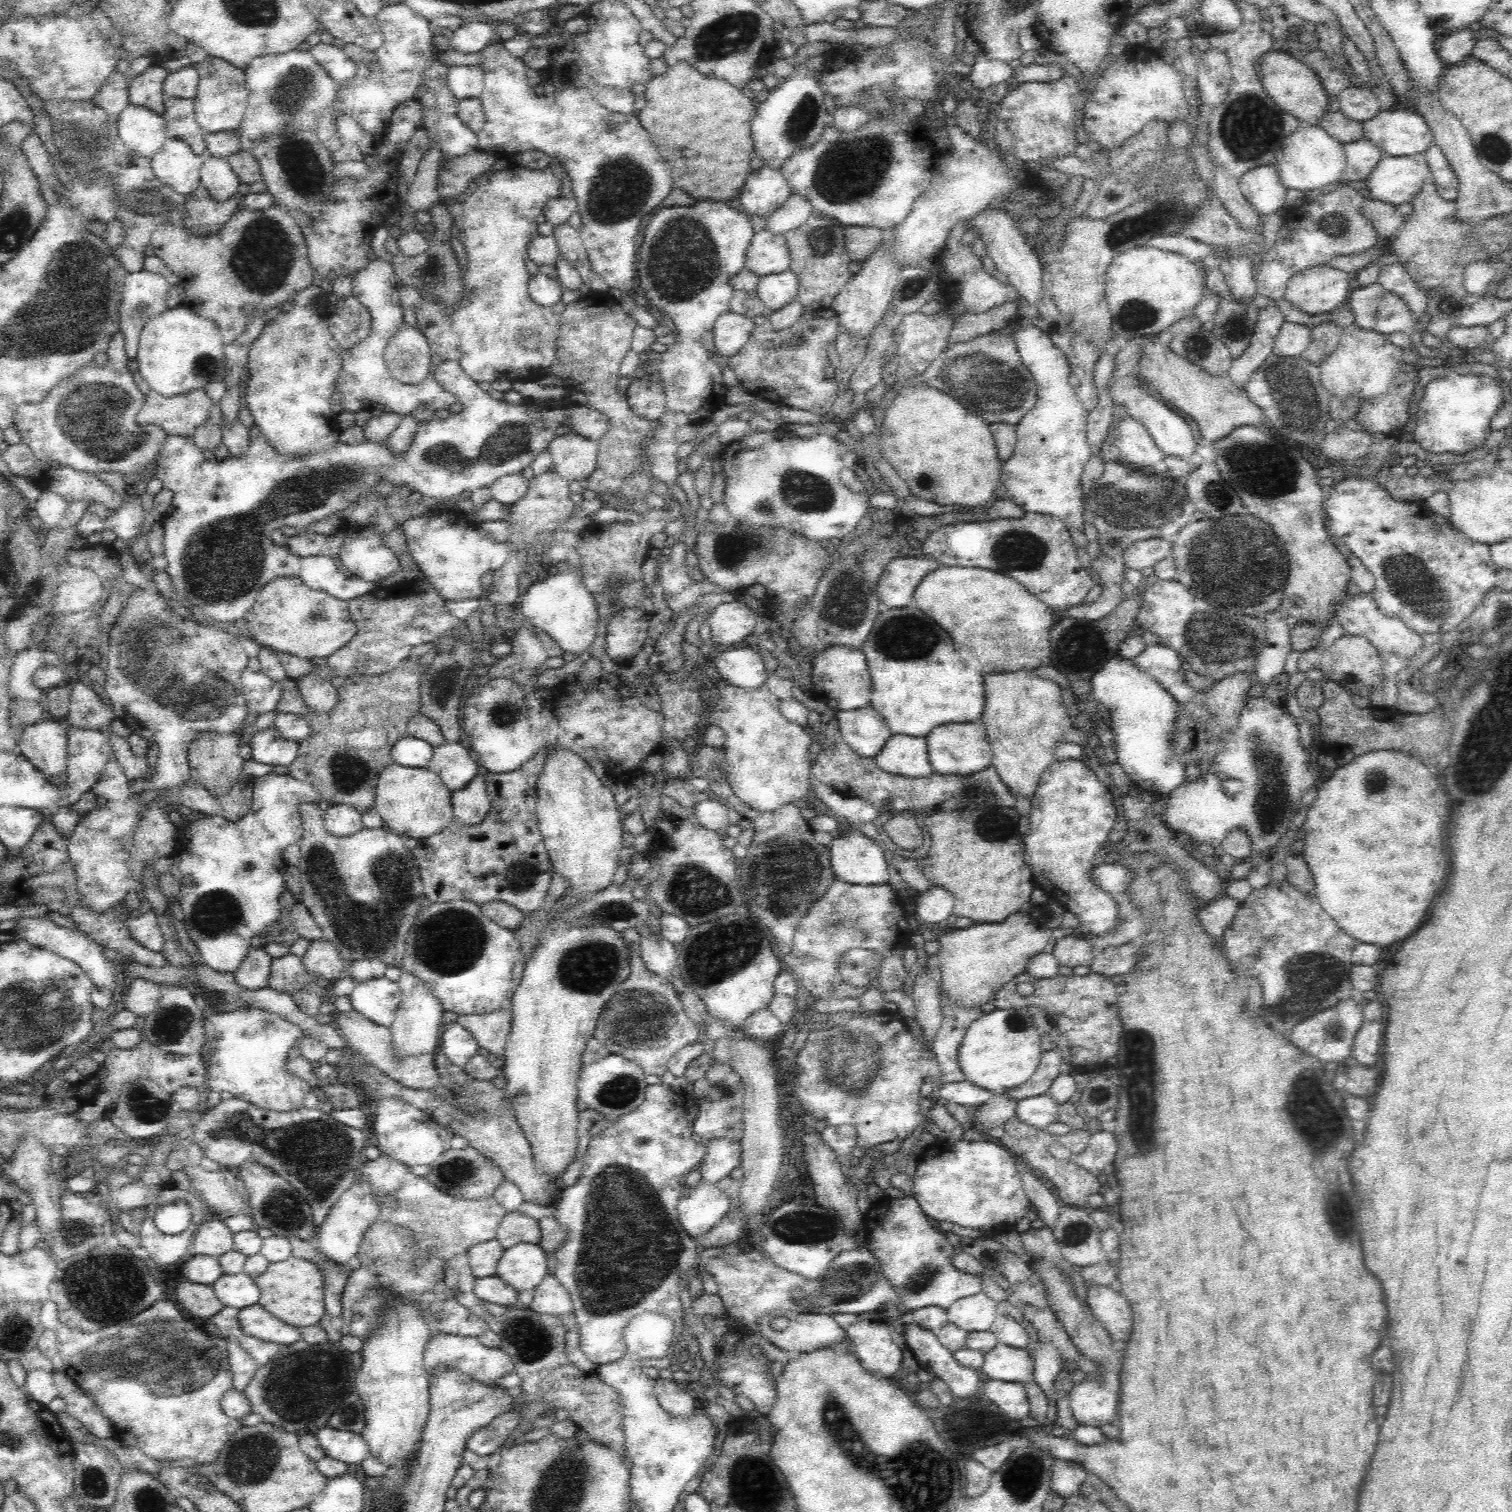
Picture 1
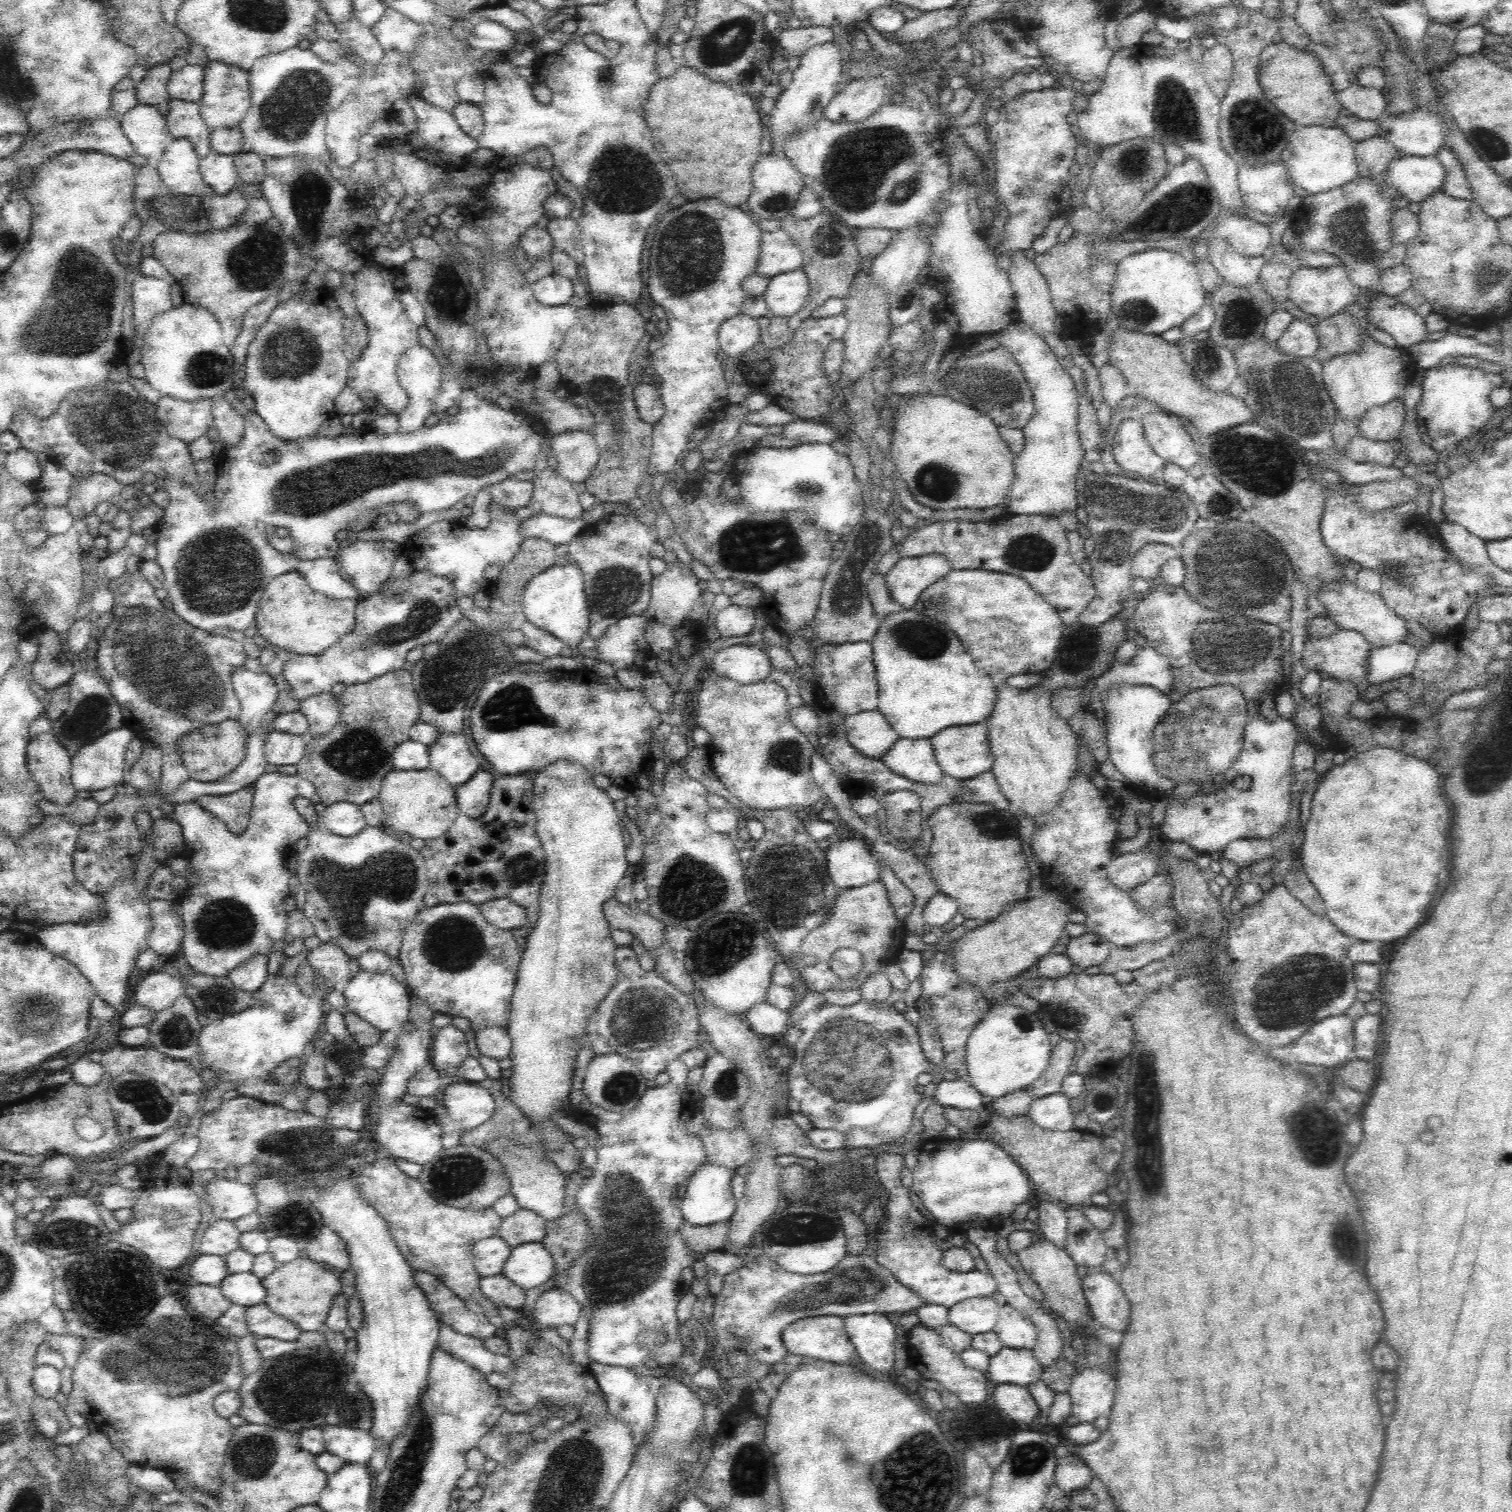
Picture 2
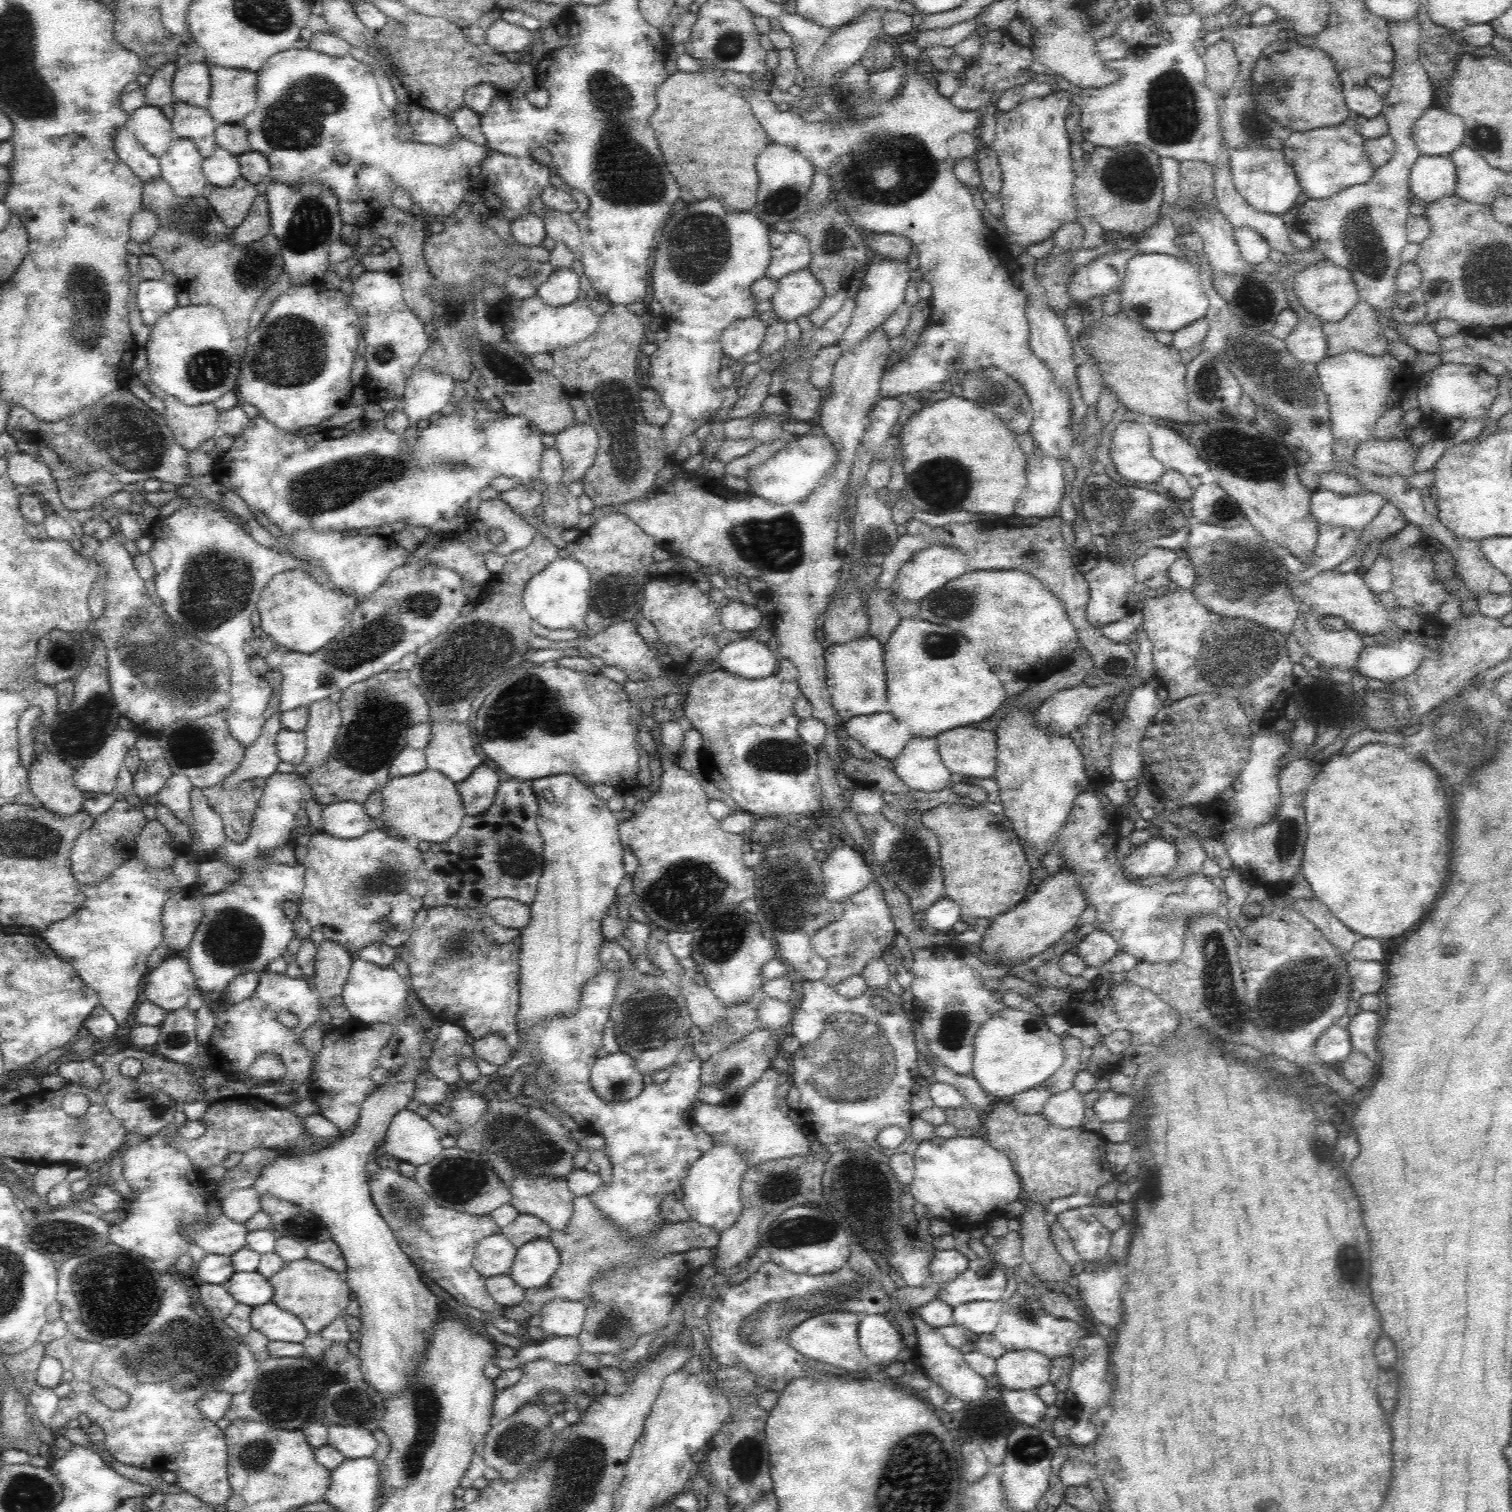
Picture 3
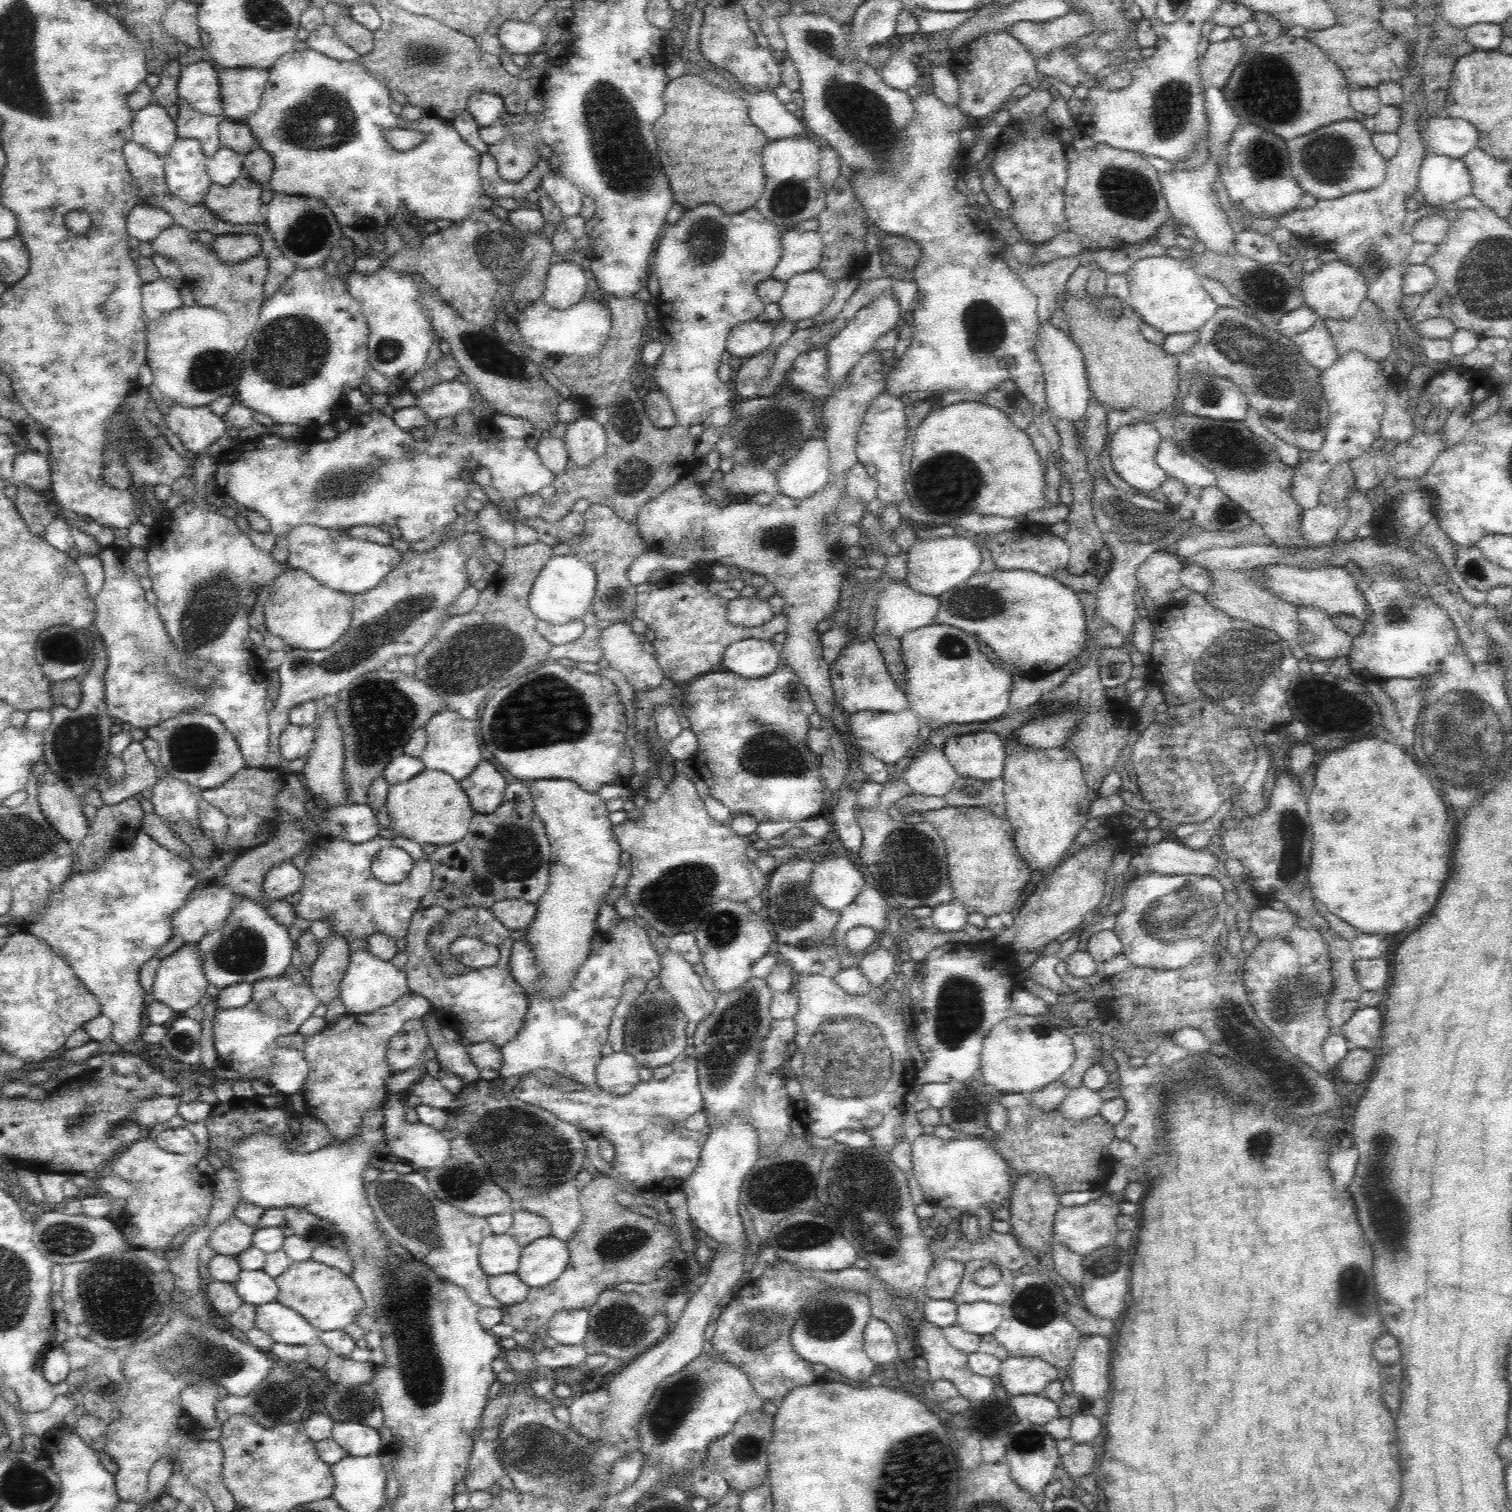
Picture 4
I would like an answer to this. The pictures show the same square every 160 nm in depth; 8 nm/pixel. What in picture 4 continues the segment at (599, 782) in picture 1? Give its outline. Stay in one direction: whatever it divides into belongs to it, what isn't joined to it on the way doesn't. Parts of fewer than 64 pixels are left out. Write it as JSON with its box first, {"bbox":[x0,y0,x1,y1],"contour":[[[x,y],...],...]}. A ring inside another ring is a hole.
{"bbox":[526,779,622,1000],"contour":[[[568,779],[536,780],[529,789],[550,843],[550,868],[548,886],[536,902],[536,916],[526,928],[526,936],[541,971],[537,994],[558,1000],[590,956],[598,911],[613,887],[622,849],[614,836],[606,801],[598,792],[585,791]]]}

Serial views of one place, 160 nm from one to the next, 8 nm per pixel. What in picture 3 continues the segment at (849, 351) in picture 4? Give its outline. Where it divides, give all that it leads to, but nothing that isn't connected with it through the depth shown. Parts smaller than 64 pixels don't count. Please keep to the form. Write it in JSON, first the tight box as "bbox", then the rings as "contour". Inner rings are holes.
{"bbox":[838,259,910,350],"contour":[[[884,259],[881,262],[874,263],[869,261],[866,272],[855,298],[855,309],[850,324],[846,327],[843,337],[838,342],[843,350],[852,348],[864,336],[868,336],[870,332],[880,328],[882,322],[886,321],[890,314],[894,314],[894,310],[904,302],[905,291],[910,280],[907,260]]]}

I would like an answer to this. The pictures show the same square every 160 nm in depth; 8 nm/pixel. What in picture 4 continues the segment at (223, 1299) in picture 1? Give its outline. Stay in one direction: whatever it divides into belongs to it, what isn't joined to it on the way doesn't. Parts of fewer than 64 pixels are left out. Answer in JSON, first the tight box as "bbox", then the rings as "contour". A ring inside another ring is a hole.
{"bbox":[235,1270,279,1306],"contour":[[[241,1270],[235,1289],[242,1302],[256,1306],[276,1301],[279,1292],[275,1279],[263,1270]]]}

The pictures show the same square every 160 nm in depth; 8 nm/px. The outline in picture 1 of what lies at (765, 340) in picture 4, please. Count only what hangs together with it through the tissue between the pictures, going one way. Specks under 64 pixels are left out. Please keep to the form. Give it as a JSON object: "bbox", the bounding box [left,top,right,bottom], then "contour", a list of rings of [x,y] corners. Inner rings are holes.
{"bbox":[713,311,754,360],"contour":[[[728,311],[716,318],[713,326],[715,353],[720,360],[734,356],[738,348],[742,348],[754,328],[754,319],[745,314]]]}

